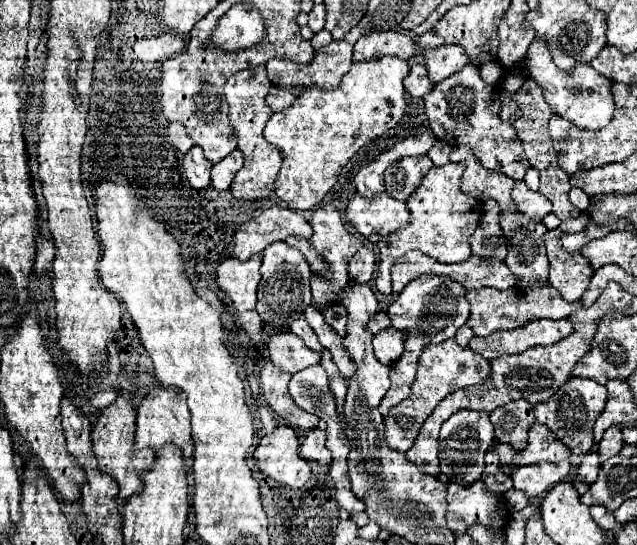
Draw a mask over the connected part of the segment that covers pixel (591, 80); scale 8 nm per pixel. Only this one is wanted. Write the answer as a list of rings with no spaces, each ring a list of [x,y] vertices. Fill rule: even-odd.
[[[536,37],[532,45],[528,47],[526,69],[528,69],[528,77],[534,79],[542,87],[544,99],[548,101],[548,105],[554,111],[558,111],[564,119],[572,121],[574,125],[582,129],[602,129],[610,123],[612,113],[614,113],[614,99],[610,93],[612,83],[604,75],[596,73],[588,63],[576,65],[576,69],[572,71],[562,71],[554,65],[546,41]],[[576,89],[580,89],[580,93],[574,93]]]

